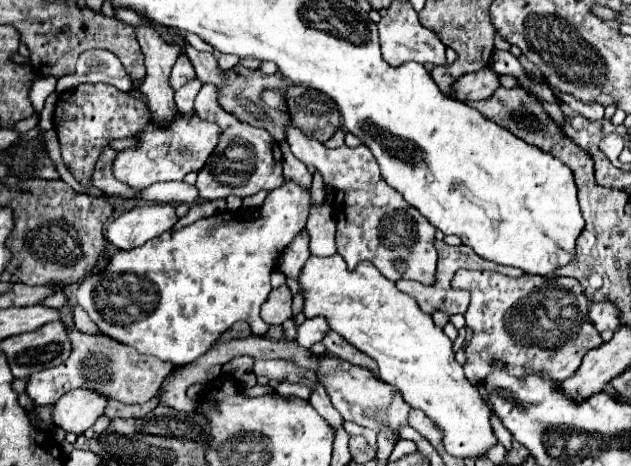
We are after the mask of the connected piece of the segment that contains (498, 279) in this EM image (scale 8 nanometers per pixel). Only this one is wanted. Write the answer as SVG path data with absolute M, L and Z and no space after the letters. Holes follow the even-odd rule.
M460 269L451 283L464 284L472 296L468 312L464 314L466 324L474 330L474 338L466 348L468 360L464 366L472 384L488 376L492 362L502 362L512 376L522 376L530 370L562 382L578 370L588 350L600 346L596 342L600 334L596 334L596 328L588 320L590 302L574 278L534 274L508 278L496 272ZM552 280L568 280L568 292L560 292L560 284L552 284ZM520 284L528 284L528 288L520 288Z

